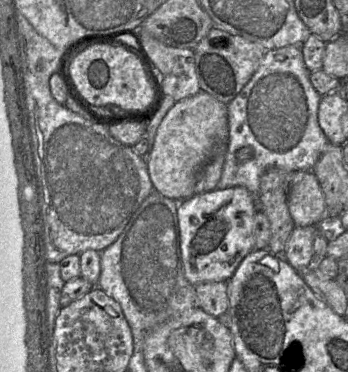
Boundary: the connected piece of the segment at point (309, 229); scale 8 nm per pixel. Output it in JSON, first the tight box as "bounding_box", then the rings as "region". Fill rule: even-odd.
{"bounding_box":[284,225,319,272],"region":[[[318,225],[295,227],[286,243],[284,259],[298,272],[314,265],[313,241],[319,232]]]}

